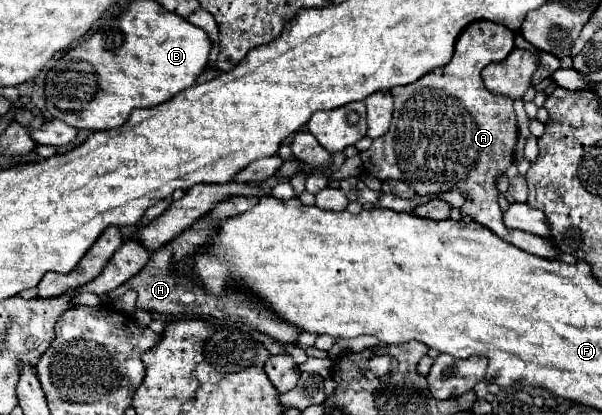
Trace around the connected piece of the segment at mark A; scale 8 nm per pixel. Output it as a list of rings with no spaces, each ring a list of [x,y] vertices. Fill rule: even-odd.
[[[475,21],[463,29],[463,33],[457,39],[455,45],[455,55],[453,59],[437,69],[421,77],[419,81],[403,87],[393,87],[391,95],[395,99],[395,115],[391,121],[389,131],[373,139],[373,145],[367,151],[361,151],[359,157],[363,161],[363,171],[367,175],[373,175],[381,181],[385,179],[397,179],[405,181],[411,185],[419,195],[429,195],[429,193],[439,193],[439,191],[461,191],[465,195],[465,205],[461,207],[461,213],[471,217],[473,221],[489,227],[493,233],[497,233],[501,239],[509,241],[511,245],[537,255],[545,259],[557,259],[555,247],[531,233],[525,231],[515,231],[505,227],[503,223],[503,211],[497,203],[499,191],[497,191],[497,179],[507,171],[507,167],[513,163],[515,155],[515,145],[519,139],[519,127],[513,111],[513,99],[507,99],[507,95],[491,95],[487,87],[483,85],[481,79],[481,69],[487,63],[505,59],[511,49],[515,47],[513,43],[513,31],[509,31],[503,25],[489,23],[489,21]]]

